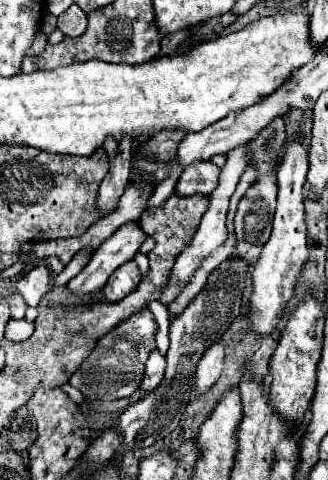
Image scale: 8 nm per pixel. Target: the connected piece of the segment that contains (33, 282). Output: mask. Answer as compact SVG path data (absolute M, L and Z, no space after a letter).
M40 263L36 267L32 267L30 271L26 271L18 281L16 281L16 291L24 297L28 307L36 307L38 301L42 299L42 295L48 291L50 285L50 269Z

